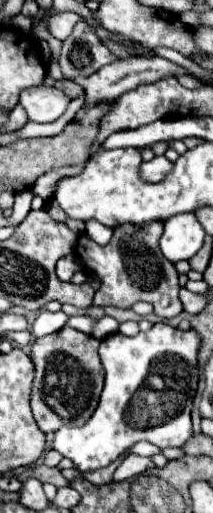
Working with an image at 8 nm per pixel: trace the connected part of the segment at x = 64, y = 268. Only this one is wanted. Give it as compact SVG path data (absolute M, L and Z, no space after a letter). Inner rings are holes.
M65 255L63 259L57 261L57 277L61 277L63 281L71 281L71 277L81 269L83 267L81 267L77 255Z

